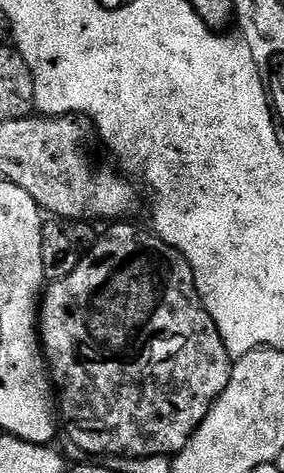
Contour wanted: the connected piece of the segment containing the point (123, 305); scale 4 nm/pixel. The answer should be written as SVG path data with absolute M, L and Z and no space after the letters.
M114 223L107 233L99 236L89 253L81 258L79 265L67 278L53 282L45 290L40 302L40 340L48 366L48 372L60 402L60 417L67 421L66 433L82 453L95 453L98 457L170 457L177 455L192 439L192 435L204 423L214 400L228 387L232 358L220 339L220 331L208 315L198 294L196 279L190 264L168 243L159 239L153 231L146 233L134 225Z

